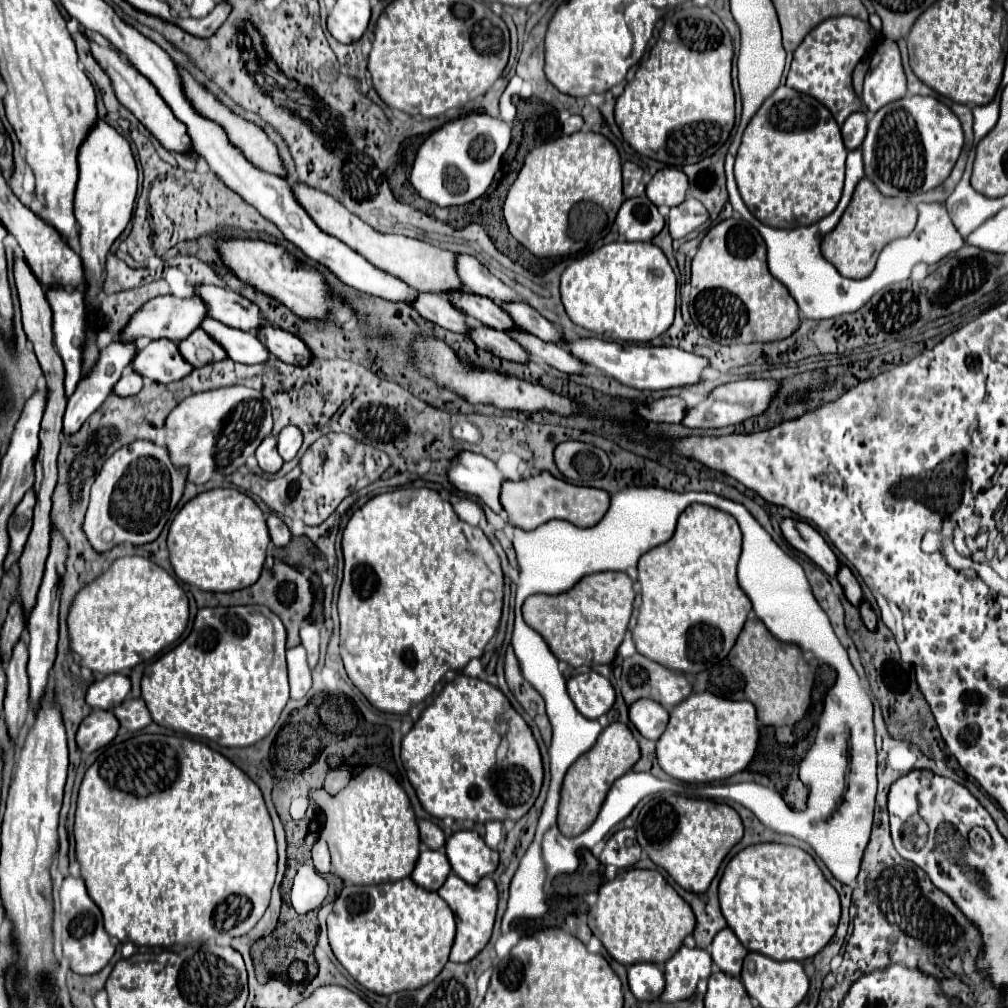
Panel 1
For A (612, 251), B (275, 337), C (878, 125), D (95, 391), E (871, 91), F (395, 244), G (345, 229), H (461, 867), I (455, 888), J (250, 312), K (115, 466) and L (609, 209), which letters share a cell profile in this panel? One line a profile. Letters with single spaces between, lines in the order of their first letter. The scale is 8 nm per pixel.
A
B
C
D
E
F G
H
I
J
K
L

